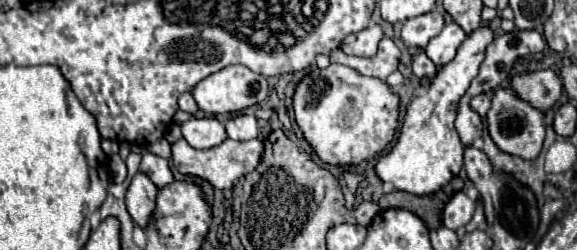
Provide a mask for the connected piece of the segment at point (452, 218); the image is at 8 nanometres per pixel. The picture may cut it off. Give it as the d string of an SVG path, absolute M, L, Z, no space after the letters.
M458 191L458 193L446 203L442 223L444 223L448 229L454 229L454 231L456 231L456 229L464 227L464 225L472 219L472 215L474 215L474 201L472 201L466 193Z

